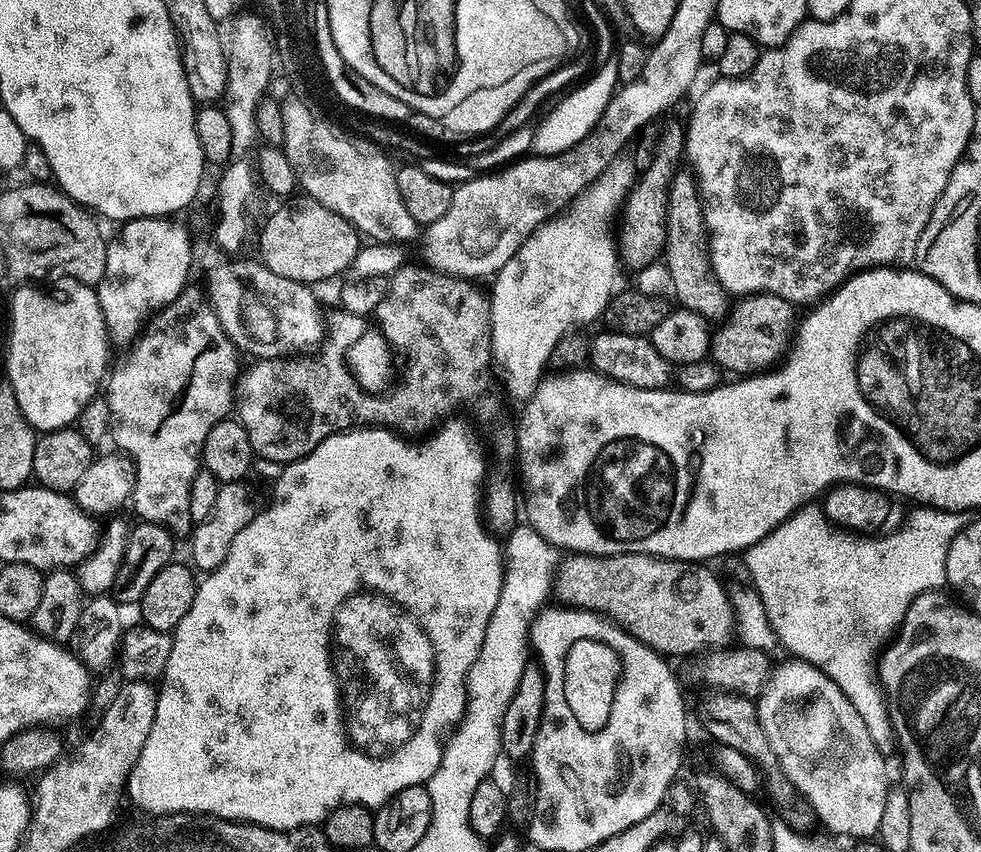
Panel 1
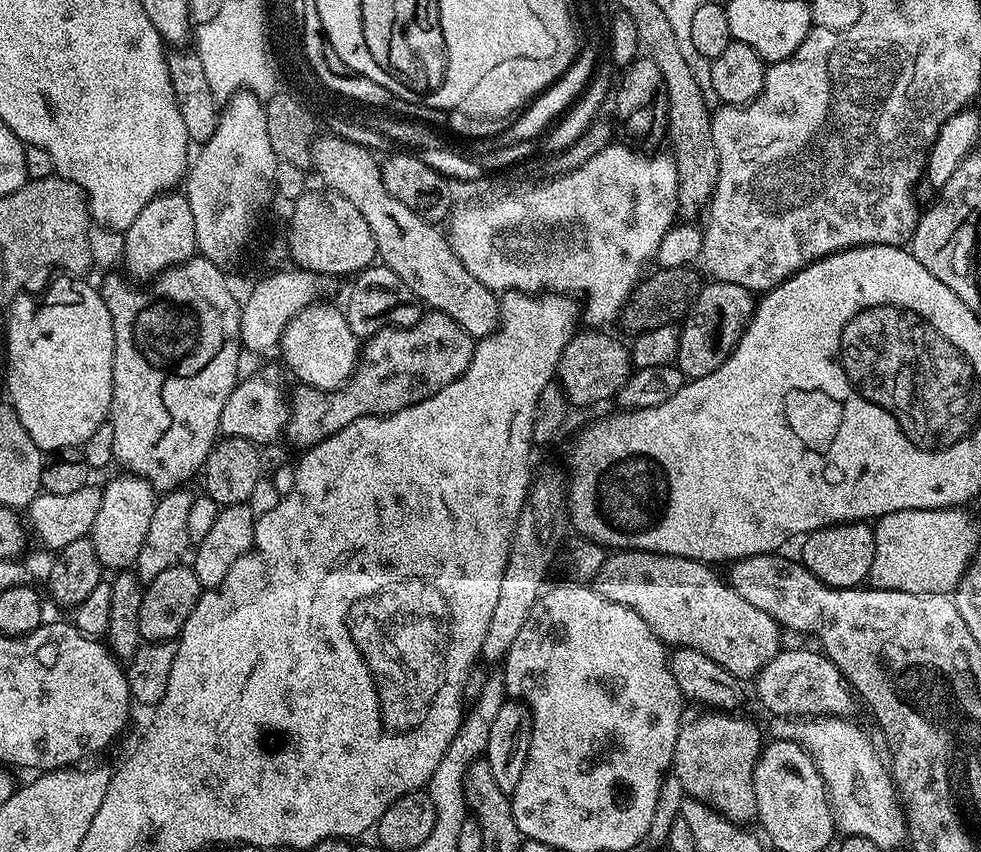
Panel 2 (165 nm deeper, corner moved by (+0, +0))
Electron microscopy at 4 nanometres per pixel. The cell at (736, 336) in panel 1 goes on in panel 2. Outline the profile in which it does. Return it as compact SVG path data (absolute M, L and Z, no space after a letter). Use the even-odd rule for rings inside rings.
M721 280L705 283L679 325L680 341L674 363L682 370L684 377L688 380L697 380L722 366L724 359L740 341L744 327L748 325L748 320L755 309L756 300L747 288Z

